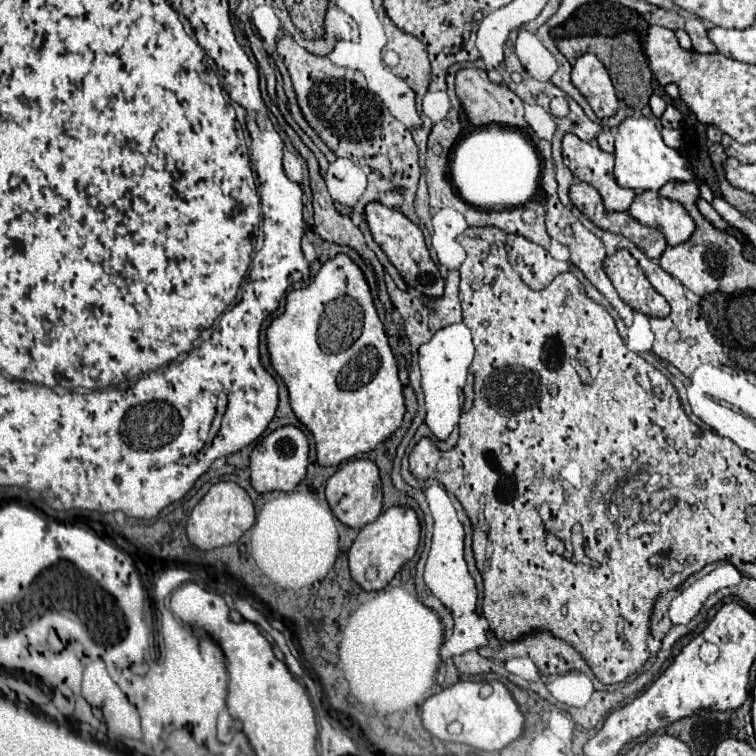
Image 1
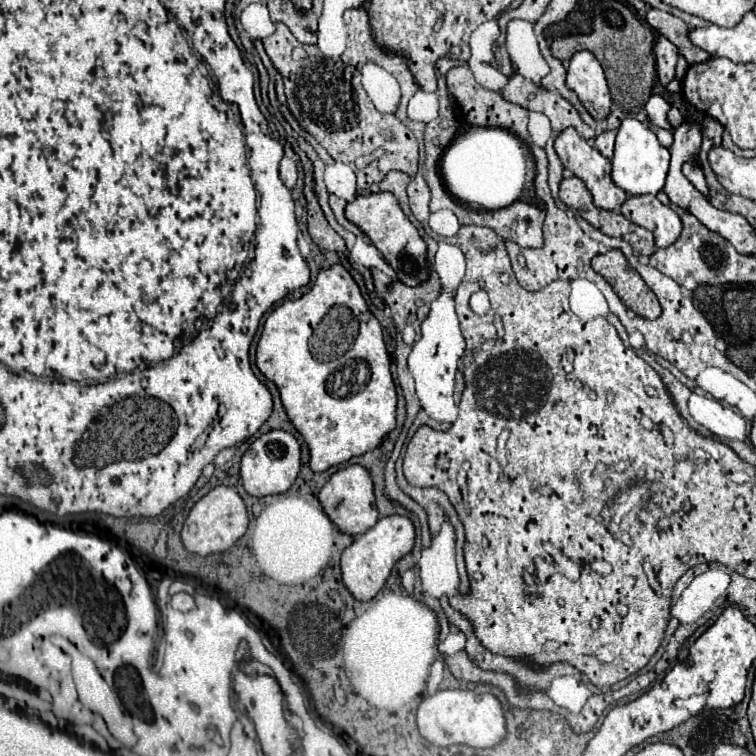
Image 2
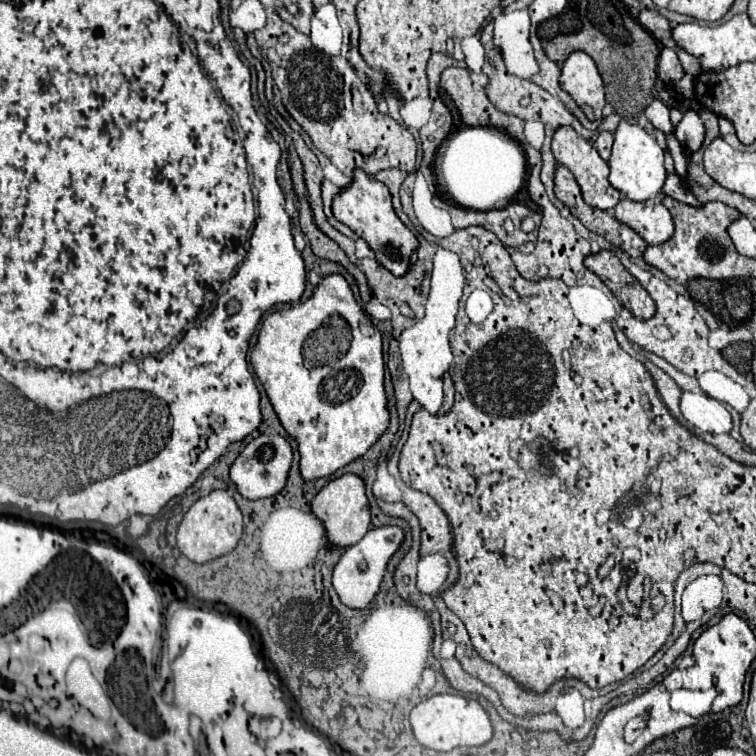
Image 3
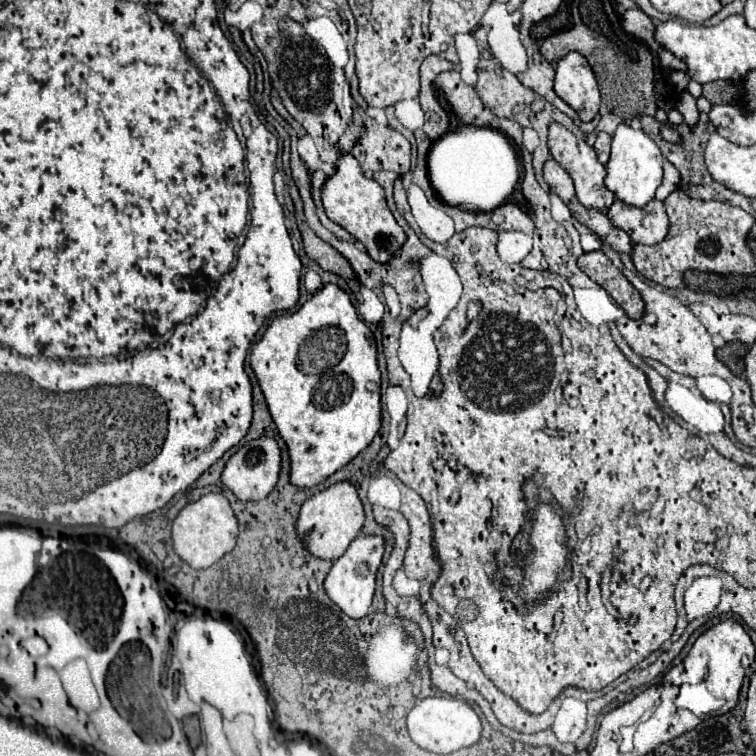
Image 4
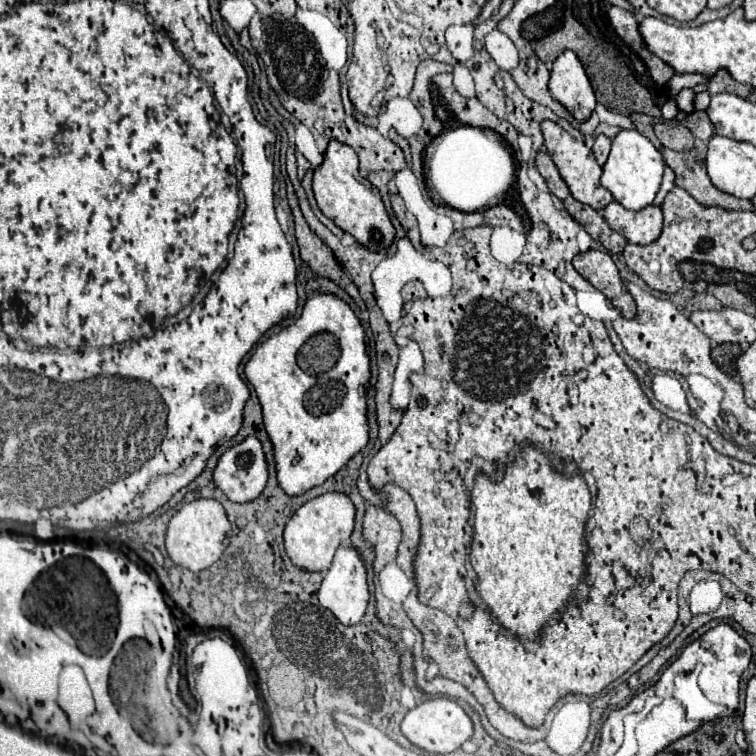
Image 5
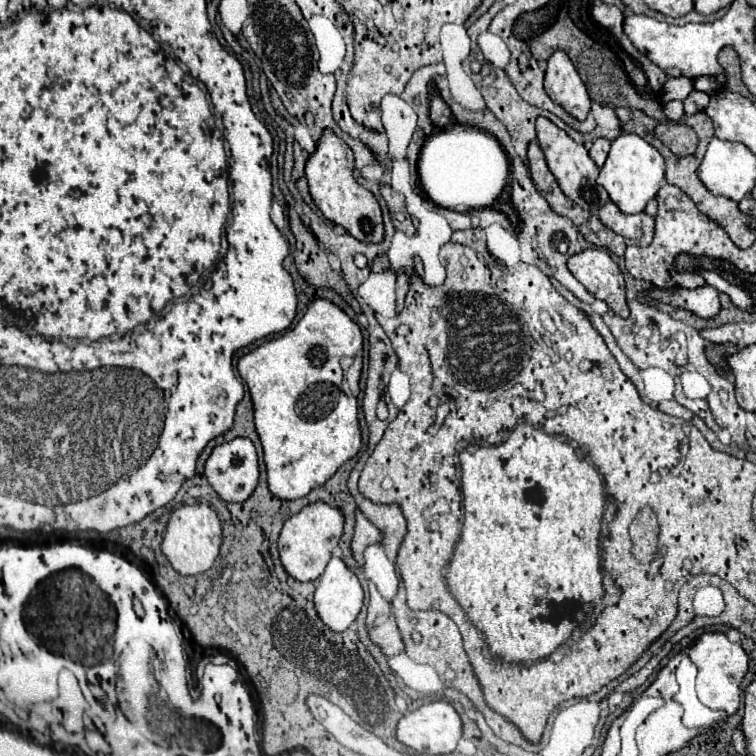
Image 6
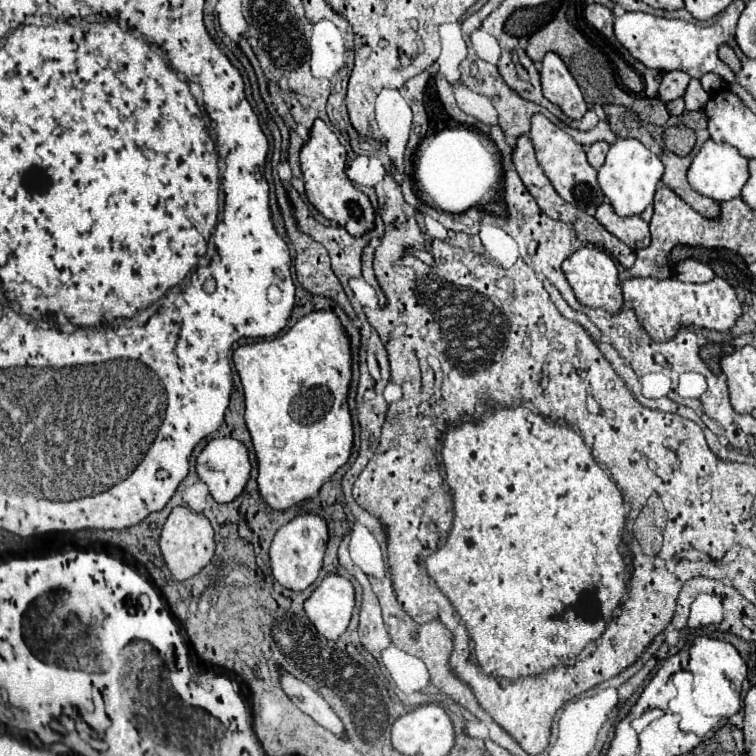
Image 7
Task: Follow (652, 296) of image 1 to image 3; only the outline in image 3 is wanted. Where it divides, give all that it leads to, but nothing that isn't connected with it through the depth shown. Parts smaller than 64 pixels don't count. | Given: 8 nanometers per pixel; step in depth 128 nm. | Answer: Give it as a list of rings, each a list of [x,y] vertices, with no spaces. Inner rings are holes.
[[[600,250],[598,254],[590,254],[584,260],[584,266],[592,270],[610,288],[618,302],[622,302],[622,306],[636,318],[648,320],[656,314],[654,300],[648,296],[648,292],[644,292],[644,286],[622,266],[614,252]]]

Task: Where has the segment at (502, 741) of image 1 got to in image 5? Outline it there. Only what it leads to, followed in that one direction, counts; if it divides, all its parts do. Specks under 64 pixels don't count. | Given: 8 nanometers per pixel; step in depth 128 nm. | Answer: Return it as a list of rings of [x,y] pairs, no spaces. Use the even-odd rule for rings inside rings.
[[[432,698],[416,708],[412,708],[406,718],[402,720],[402,734],[418,748],[430,752],[430,754],[448,754],[458,750],[466,740],[472,738],[474,726],[470,716],[464,712],[464,708],[450,698]]]

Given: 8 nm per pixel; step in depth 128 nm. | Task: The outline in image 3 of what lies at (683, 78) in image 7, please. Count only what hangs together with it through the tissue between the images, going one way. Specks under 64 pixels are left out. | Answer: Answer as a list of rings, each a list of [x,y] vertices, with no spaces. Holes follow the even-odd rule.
[[[688,110],[680,124],[676,126],[676,138],[686,154],[700,150],[704,142],[704,124],[694,110]]]

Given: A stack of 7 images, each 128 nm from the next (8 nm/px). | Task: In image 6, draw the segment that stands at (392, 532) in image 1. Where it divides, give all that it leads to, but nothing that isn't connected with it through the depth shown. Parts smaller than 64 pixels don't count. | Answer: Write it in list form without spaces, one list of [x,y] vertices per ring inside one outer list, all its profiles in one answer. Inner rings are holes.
[[[338,554],[332,556],[314,592],[314,606],[318,616],[334,632],[344,632],[360,614],[362,604],[364,590],[358,576]]]

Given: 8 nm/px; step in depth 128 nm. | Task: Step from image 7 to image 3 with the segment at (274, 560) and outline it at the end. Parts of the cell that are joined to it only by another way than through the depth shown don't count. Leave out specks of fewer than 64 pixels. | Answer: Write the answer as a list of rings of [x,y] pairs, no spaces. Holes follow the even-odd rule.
[[[342,474],[330,480],[312,500],[312,512],[324,522],[328,540],[336,546],[352,546],[370,530],[370,508],[364,480],[356,474]]]

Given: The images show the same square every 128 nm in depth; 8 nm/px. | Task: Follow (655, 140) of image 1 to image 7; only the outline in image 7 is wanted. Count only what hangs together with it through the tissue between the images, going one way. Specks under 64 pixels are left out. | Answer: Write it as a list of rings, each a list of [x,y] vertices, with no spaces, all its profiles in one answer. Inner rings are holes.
[[[618,138],[608,150],[604,166],[598,170],[598,184],[618,216],[634,216],[642,214],[644,208],[652,204],[656,188],[662,180],[662,172],[662,160],[656,154],[652,154],[640,140]]]

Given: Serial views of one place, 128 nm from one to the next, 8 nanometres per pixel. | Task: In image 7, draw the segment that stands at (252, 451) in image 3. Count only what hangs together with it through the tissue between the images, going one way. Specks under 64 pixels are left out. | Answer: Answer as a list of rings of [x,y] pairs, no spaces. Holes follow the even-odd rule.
[[[214,438],[214,440],[210,440],[206,444],[206,448],[196,458],[196,472],[198,472],[200,480],[208,486],[208,490],[210,490],[210,494],[216,502],[236,500],[250,480],[250,470],[252,470],[252,464],[250,464],[248,448],[234,438]]]

